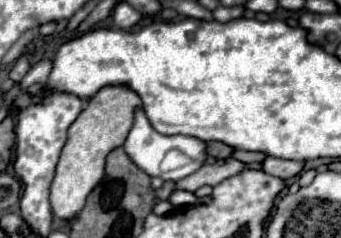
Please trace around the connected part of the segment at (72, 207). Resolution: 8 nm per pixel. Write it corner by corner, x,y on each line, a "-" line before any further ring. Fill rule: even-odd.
107,85
87,101
85,109
73,121
73,125
69,127
69,139
57,163
49,195
51,209
59,219
73,219
83,209
87,195
103,179
107,153
125,143
137,107
141,107
141,97
137,97
133,89
125,89
125,85

